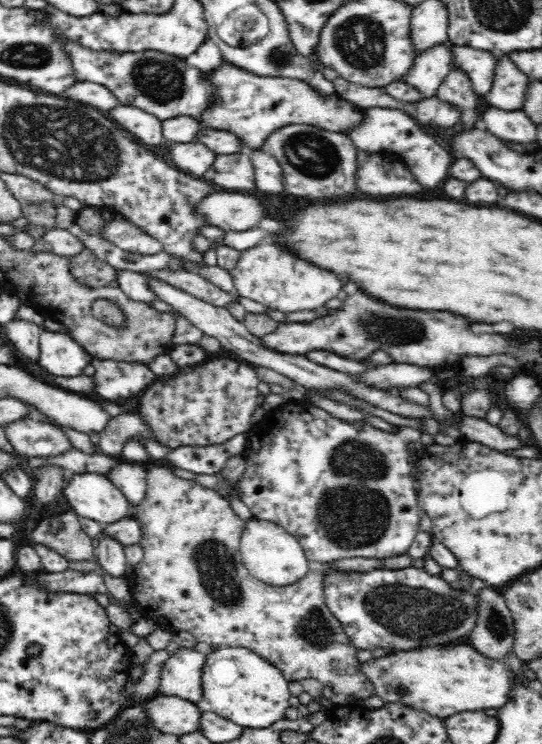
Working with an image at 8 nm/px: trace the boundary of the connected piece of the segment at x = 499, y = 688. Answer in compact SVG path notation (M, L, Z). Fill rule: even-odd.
M468 641L448 646L436 645L389 652L383 657L363 662L360 669L375 686L376 695L380 696L385 703L397 702L416 710L422 710L442 720L460 712L499 709L509 699L511 686L516 680L516 675L503 662L492 660L476 651Z

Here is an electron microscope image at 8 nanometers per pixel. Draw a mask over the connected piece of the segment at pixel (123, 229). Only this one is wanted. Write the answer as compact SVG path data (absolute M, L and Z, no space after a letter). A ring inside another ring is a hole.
M126 219L110 220L102 232L102 238L130 253L155 256L163 252L162 243L142 228Z

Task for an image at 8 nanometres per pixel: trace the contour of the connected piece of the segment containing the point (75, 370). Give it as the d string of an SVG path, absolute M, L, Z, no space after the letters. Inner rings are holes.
M44 330L39 338L37 363L55 376L80 376L94 356L64 332Z

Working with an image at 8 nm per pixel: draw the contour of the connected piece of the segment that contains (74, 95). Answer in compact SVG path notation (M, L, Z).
M76 81L74 86L66 88L62 96L92 104L92 106L96 106L100 110L112 110L120 105L118 104L118 98L114 96L111 90L108 90L108 87L86 81Z

